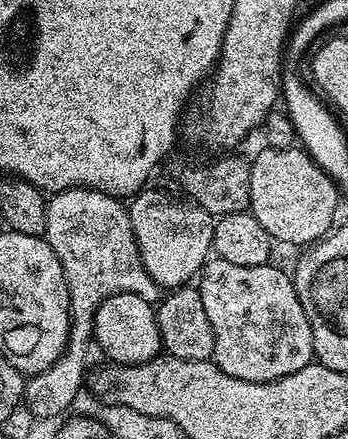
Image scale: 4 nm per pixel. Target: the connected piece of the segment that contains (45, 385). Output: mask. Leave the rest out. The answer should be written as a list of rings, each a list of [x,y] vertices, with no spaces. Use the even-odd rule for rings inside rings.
[[[71,187],[68,191],[54,192],[47,199],[47,233],[46,240],[57,253],[57,261],[61,261],[61,269],[65,273],[65,281],[69,289],[69,317],[71,328],[63,355],[56,363],[49,365],[41,373],[30,376],[25,383],[25,407],[37,419],[54,419],[62,416],[62,411],[74,404],[85,387],[83,370],[87,367],[87,346],[92,346],[95,330],[95,314],[101,304],[117,293],[137,293],[145,301],[153,305],[161,299],[161,288],[152,281],[145,265],[141,261],[141,253],[137,249],[137,241],[133,237],[131,213],[123,207],[118,198],[106,195],[103,191],[94,191],[92,187]]]

